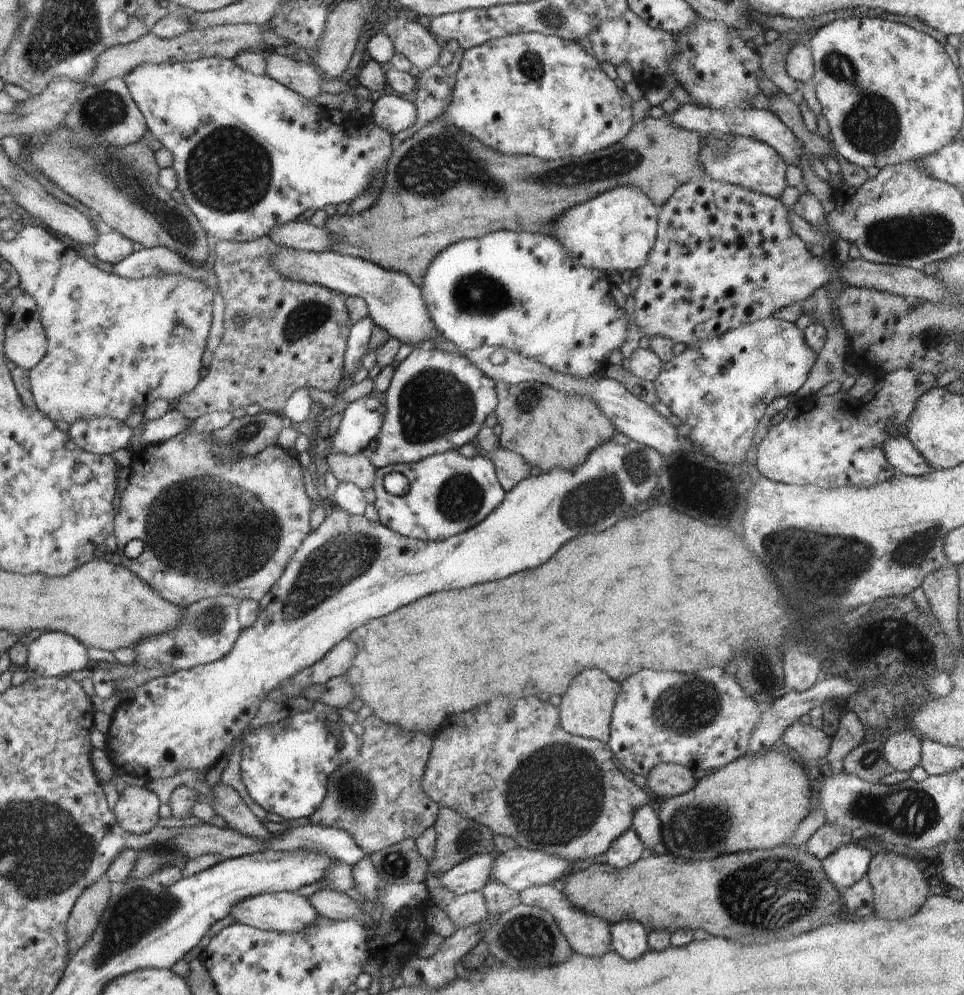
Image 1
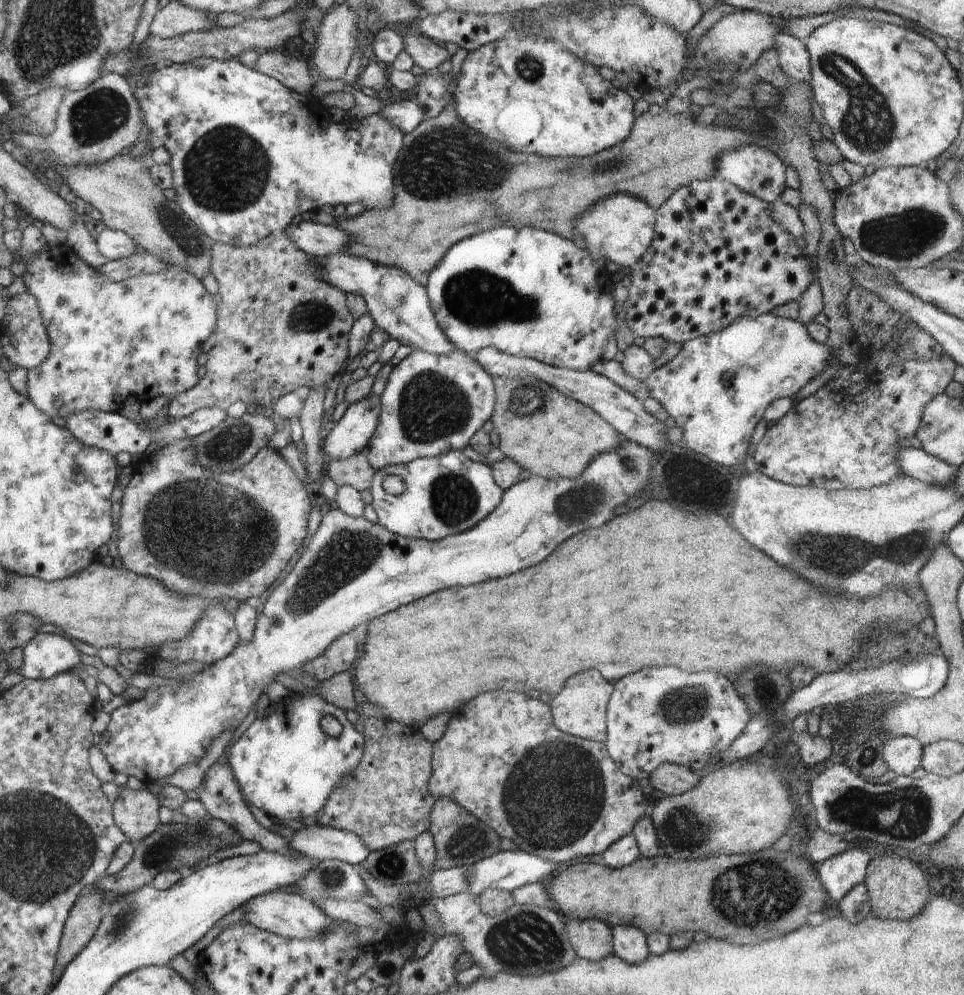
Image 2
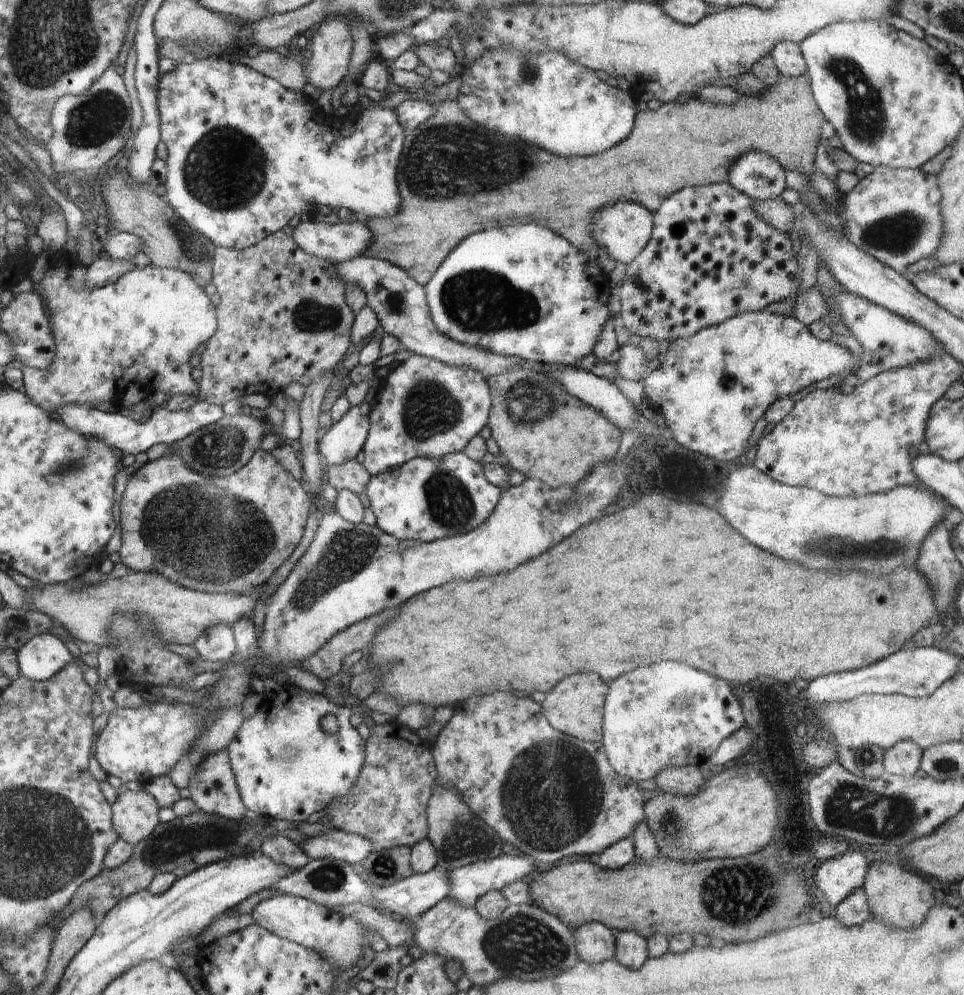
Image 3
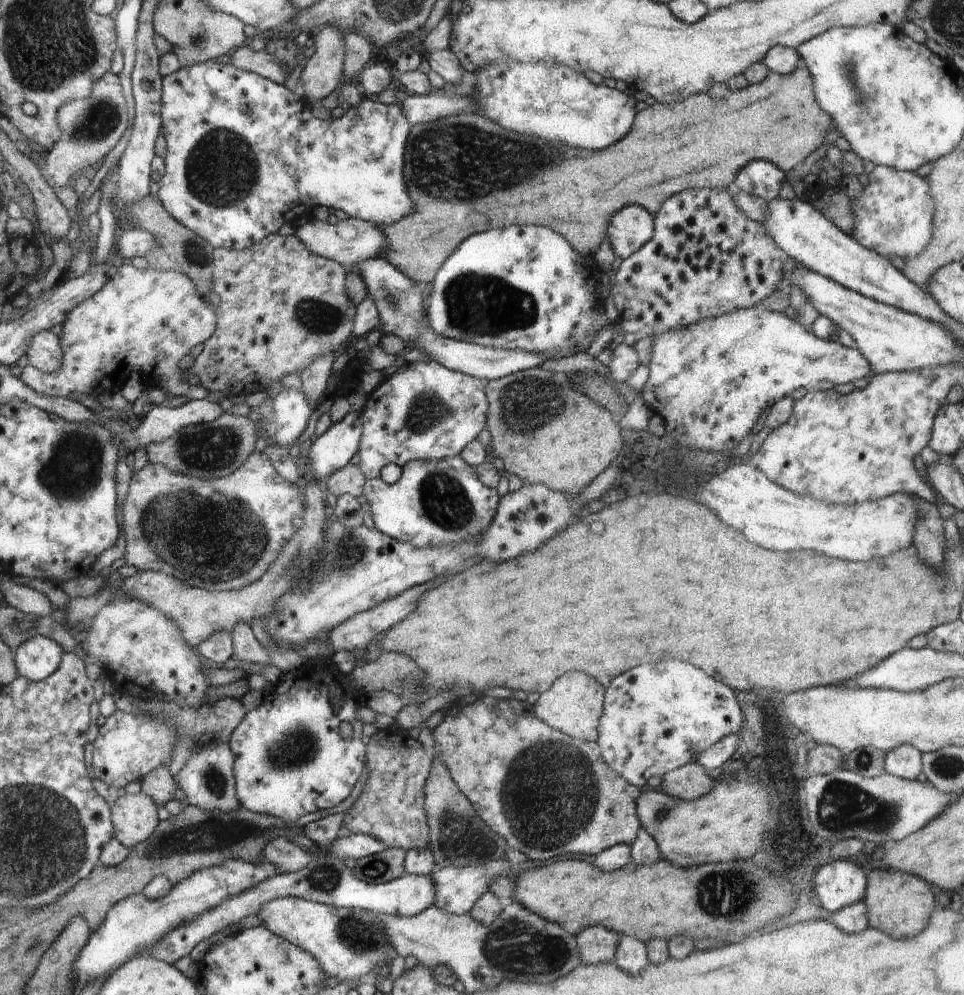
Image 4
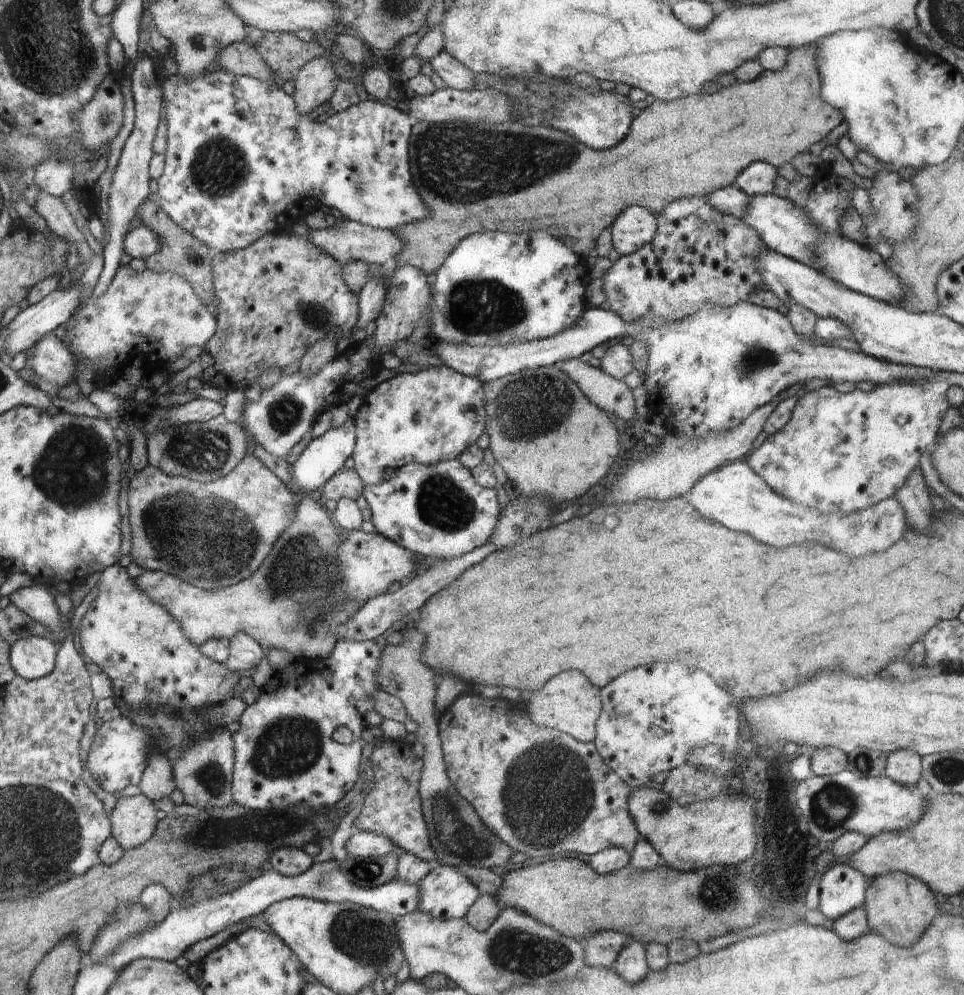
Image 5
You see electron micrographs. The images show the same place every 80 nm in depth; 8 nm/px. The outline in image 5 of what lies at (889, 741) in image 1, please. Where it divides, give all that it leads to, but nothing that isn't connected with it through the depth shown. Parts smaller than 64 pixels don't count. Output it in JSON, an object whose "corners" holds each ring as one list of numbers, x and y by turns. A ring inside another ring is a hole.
{"corners":[[906,749,891,752,885,762,885,775,905,787,916,786,921,778,921,756]]}

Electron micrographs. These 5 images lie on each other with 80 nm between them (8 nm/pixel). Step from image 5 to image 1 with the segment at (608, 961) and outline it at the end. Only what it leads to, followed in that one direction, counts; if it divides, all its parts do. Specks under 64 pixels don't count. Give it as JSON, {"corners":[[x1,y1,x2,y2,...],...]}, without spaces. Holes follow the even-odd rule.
{"corners":[[559,884,533,886,521,892,521,902,533,907,546,909,553,915,561,927,566,940,572,946,573,952,595,957,606,954,611,948,610,923,592,913,586,913,574,905,571,898,564,892]]}

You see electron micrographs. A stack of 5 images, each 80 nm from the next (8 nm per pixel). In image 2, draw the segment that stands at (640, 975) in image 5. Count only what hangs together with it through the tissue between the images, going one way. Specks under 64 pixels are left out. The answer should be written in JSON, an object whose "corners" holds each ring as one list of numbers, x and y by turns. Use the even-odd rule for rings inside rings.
{"corners":[[618,925,613,929,613,953,630,964,644,962,648,955,649,946,647,935,632,925]]}

